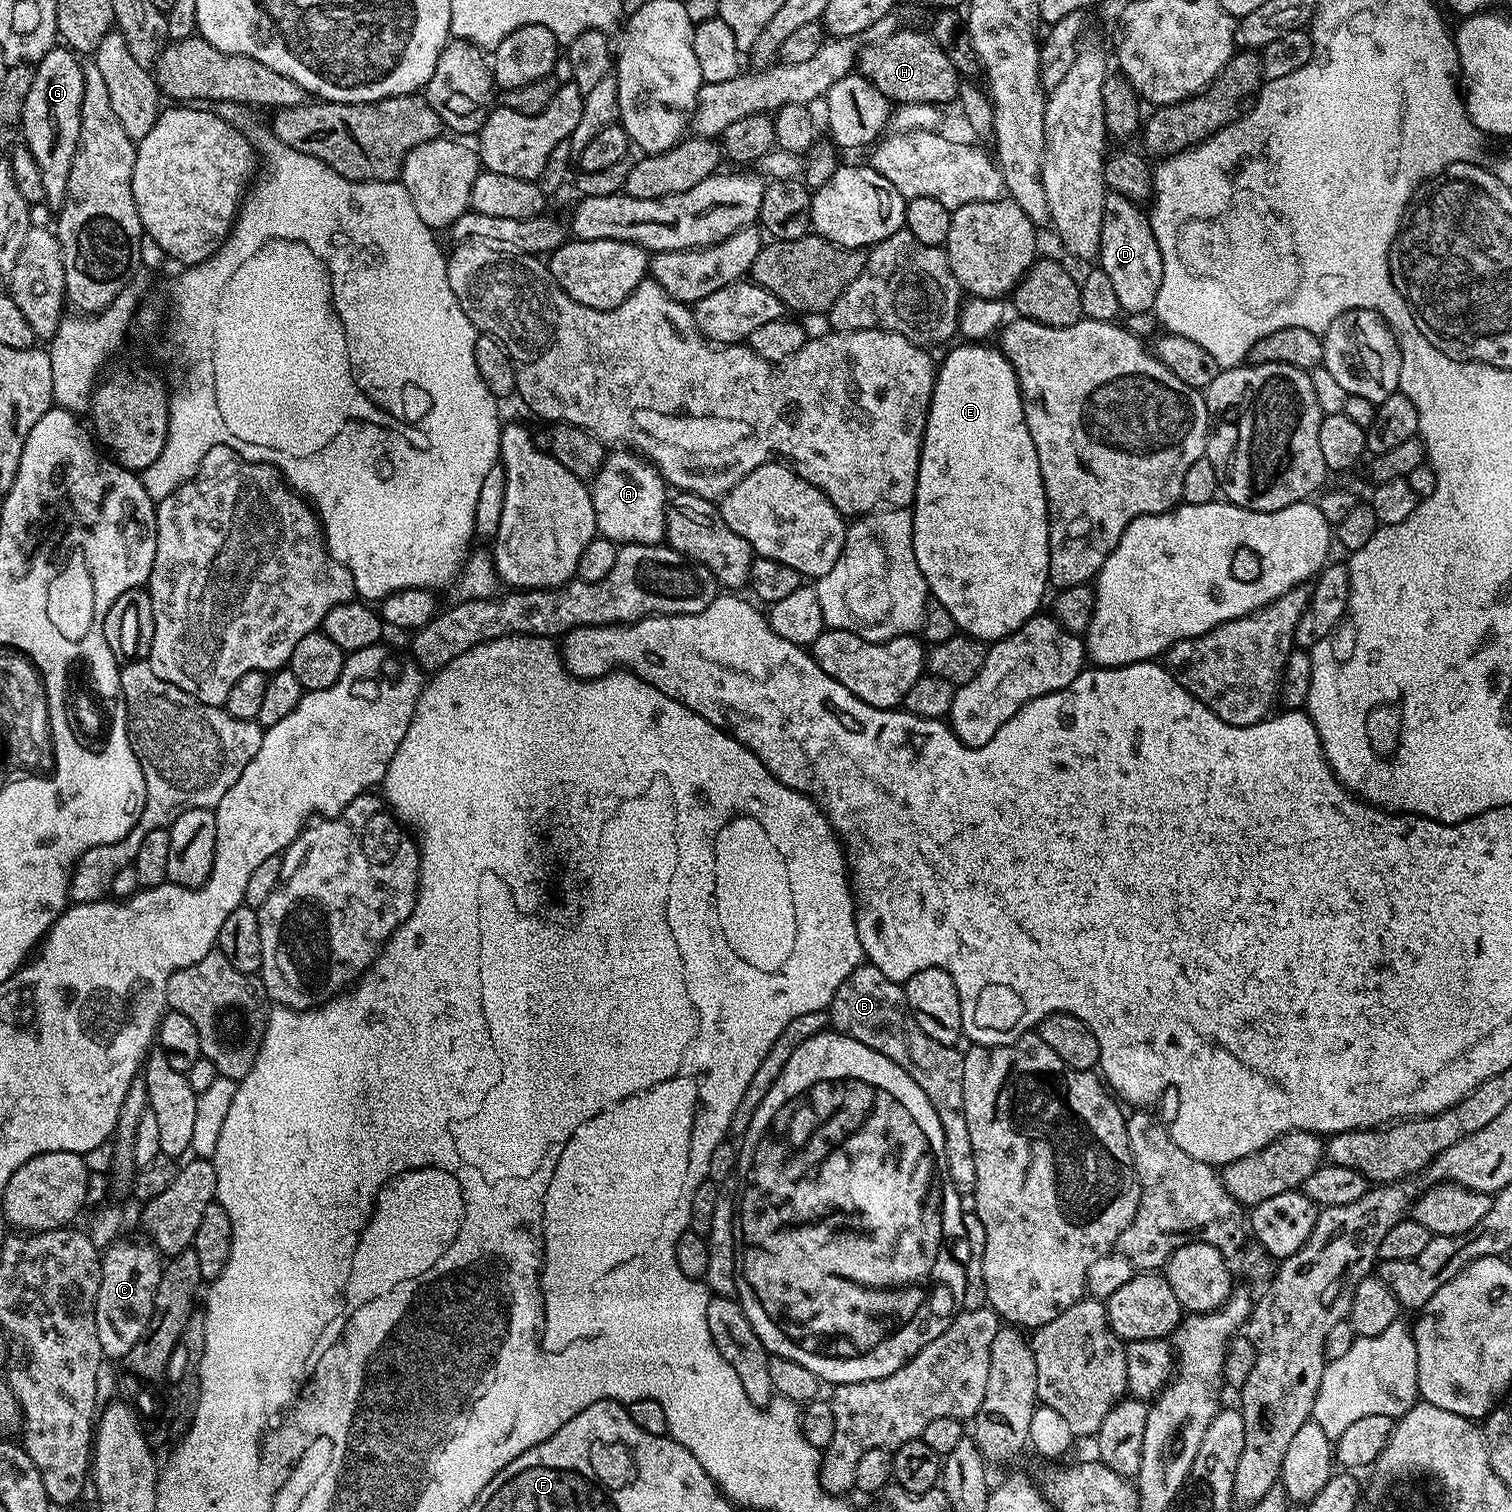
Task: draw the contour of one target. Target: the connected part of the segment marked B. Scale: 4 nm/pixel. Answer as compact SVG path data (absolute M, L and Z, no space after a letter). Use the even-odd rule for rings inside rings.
M867 962L851 972L847 980L838 986L830 1005L830 1024L843 1036L886 1054L890 1062L898 1062L922 1091L930 1098L930 1106L942 1122L942 1134L946 1146L946 1166L948 1179L957 1192L972 1194L976 1191L976 1171L974 1170L974 1150L970 1146L970 1130L966 1127L966 1110L962 1102L962 1066L964 1058L959 1047L939 1044L918 1026L910 1006L906 1002L903 984L895 984L882 970Z

